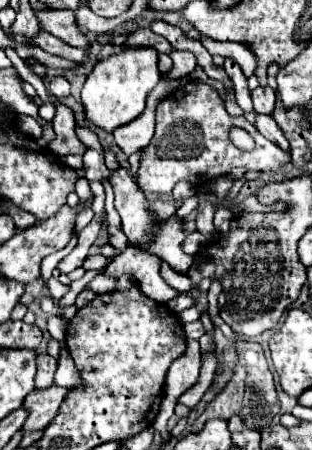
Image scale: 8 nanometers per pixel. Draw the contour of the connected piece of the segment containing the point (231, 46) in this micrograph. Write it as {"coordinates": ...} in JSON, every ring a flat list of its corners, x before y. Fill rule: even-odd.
{"coordinates":[[202,35,202,45,208,49,208,53,212,55,222,55,222,57,232,57,244,71,246,77,250,77,258,65,258,59,252,51,252,47,248,43,234,43,234,41,226,41,226,43,220,43,220,41,214,41,206,35]]}

